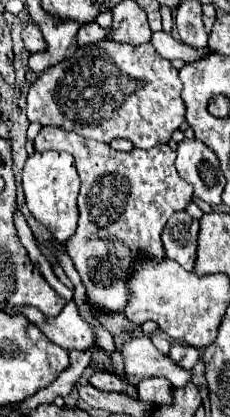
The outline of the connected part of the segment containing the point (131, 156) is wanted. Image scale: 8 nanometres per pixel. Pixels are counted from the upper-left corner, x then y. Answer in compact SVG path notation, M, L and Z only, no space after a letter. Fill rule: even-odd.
M43 127L35 139L35 151L49 151L49 149L71 153L81 177L79 227L75 231L75 237L67 241L67 251L87 289L85 305L89 307L93 319L97 319L99 313L123 313L123 305L127 305L127 269L131 269L131 261L135 261L131 253L139 249L145 253L145 257L151 257L151 261L163 261L165 257L161 243L163 227L175 211L183 211L191 203L193 187L179 177L175 169L177 155L175 151L171 151L169 145L159 145L153 149L133 149L129 153L123 153L111 149L107 143L83 139L75 131L63 131L59 127ZM111 245L115 245L117 249L109 251Z

